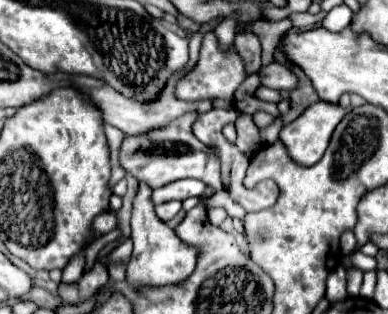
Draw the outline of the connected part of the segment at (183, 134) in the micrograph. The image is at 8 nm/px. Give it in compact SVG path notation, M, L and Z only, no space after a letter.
M186 114L174 120L174 124L166 124L166 128L156 128L154 132L146 132L142 136L124 136L120 148L120 164L126 174L132 174L138 182L148 184L152 190L182 178L202 180L216 192L224 190L220 180L220 160L192 134L192 124L192 114Z

